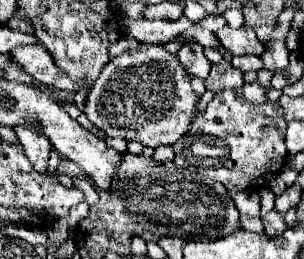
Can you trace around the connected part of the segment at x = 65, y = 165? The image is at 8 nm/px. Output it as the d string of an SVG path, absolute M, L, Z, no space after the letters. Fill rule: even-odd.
M62 160L58 165L58 171L60 171L60 173L66 173L66 175L72 177L72 179L77 177L78 179L86 179L86 181L90 181L90 177L85 175L80 167L70 160Z

